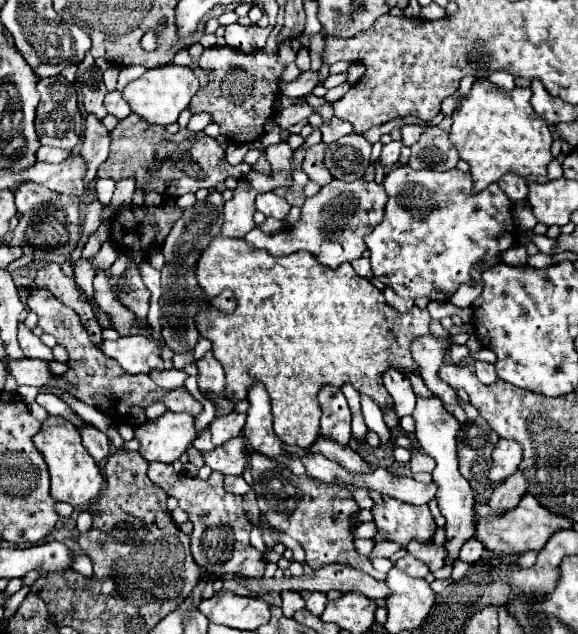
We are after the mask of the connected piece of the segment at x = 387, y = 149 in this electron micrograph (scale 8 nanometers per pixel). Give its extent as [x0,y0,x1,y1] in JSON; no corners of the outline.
[380,141,402,167]

